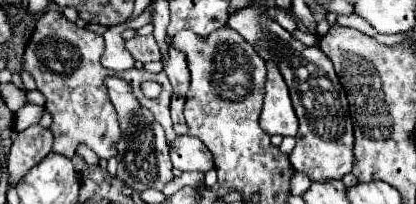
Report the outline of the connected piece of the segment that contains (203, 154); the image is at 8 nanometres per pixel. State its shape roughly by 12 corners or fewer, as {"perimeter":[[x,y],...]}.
{"perimeter":[[178,135],[170,159],[180,171],[208,171],[212,153],[202,141]]}

